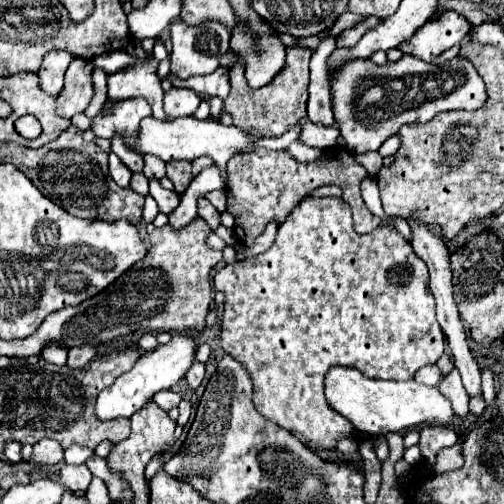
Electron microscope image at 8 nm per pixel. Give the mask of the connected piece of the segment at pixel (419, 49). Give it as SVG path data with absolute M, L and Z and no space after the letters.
M442 12L440 18L428 20L412 40L402 42L398 50L402 50L402 54L422 58L424 62L432 62L454 44L460 44L466 38L468 30L470 24L464 16L456 12Z

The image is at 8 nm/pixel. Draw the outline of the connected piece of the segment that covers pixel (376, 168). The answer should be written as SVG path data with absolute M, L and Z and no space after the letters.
M370 151L362 155L355 155L355 160L364 166L368 174L375 176L382 168L383 158L378 151Z

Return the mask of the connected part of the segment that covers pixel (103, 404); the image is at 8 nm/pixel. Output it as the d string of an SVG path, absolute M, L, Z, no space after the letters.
M174 334L168 344L160 344L156 350L150 350L140 356L132 372L122 374L116 378L112 386L102 390L96 400L96 414L100 420L114 420L114 418L130 418L134 412L138 412L156 392L170 390L174 384L178 384L188 368L194 362L196 354L196 338L190 334Z

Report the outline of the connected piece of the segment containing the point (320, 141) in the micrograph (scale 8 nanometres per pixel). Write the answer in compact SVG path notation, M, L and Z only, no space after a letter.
M308 118L302 122L302 130L298 140L306 146L316 146L316 148L330 148L336 144L336 138L340 132L334 126L320 126L310 122Z

